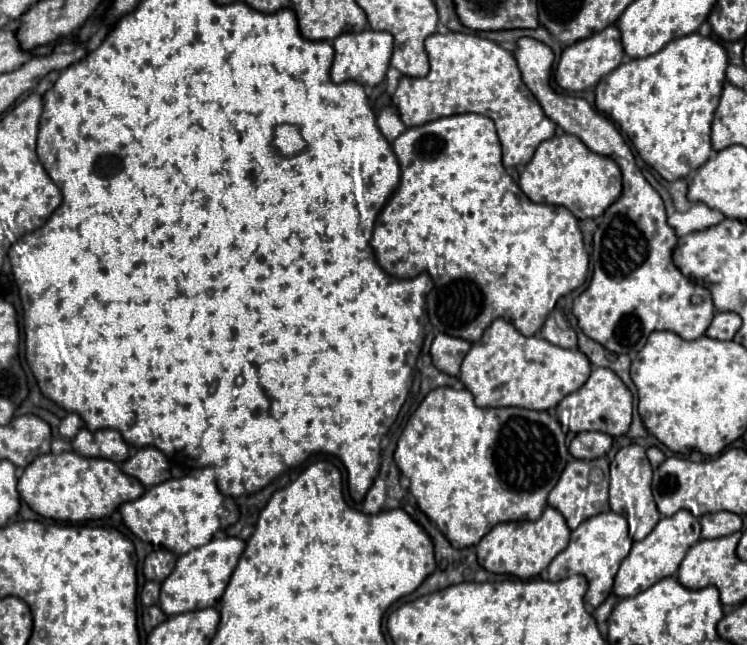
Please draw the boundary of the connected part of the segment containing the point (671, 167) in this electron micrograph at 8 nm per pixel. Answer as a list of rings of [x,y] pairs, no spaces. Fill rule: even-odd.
[[[694,32],[672,40],[668,46],[652,56],[628,60],[612,70],[608,76],[604,76],[596,86],[596,108],[620,126],[620,130],[638,150],[640,158],[650,164],[664,180],[678,180],[688,176],[690,168],[700,168],[712,154],[710,126],[714,110],[720,102],[722,86],[726,82],[726,68],[726,50],[714,38],[706,38]],[[682,156],[688,158],[688,164],[680,162]]]

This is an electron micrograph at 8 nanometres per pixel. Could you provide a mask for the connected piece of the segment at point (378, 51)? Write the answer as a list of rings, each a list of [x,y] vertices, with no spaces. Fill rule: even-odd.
[[[364,30],[364,32],[348,32],[338,36],[334,42],[334,64],[332,64],[332,80],[334,82],[346,82],[354,80],[362,86],[376,86],[386,78],[386,70],[390,66],[392,46],[394,38],[390,32],[376,32],[376,30]]]

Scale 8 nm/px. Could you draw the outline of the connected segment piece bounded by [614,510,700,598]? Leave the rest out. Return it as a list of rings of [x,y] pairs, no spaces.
[[[680,510],[670,518],[662,518],[644,540],[632,544],[630,554],[622,560],[620,570],[614,578],[614,594],[620,598],[636,596],[638,592],[650,588],[658,580],[674,576],[688,548],[694,546],[698,540],[700,540],[700,522],[696,516],[692,516],[692,512]]]

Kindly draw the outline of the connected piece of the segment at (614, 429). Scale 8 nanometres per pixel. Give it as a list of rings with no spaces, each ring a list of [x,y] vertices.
[[[594,368],[588,382],[568,394],[556,408],[558,420],[568,426],[570,432],[584,432],[584,430],[594,430],[594,432],[604,432],[610,436],[624,436],[630,428],[632,422],[632,392],[626,388],[626,384],[612,372],[610,368]]]

